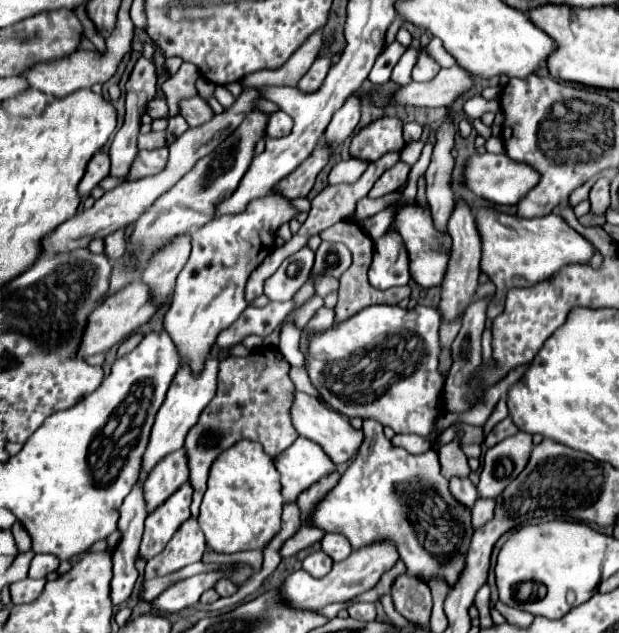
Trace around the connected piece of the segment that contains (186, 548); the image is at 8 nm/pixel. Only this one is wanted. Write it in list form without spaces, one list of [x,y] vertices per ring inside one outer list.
[[[189,517],[173,535],[169,545],[155,557],[149,559],[145,565],[145,579],[153,579],[159,575],[173,573],[189,563],[201,561],[205,553],[205,537],[195,517]]]

